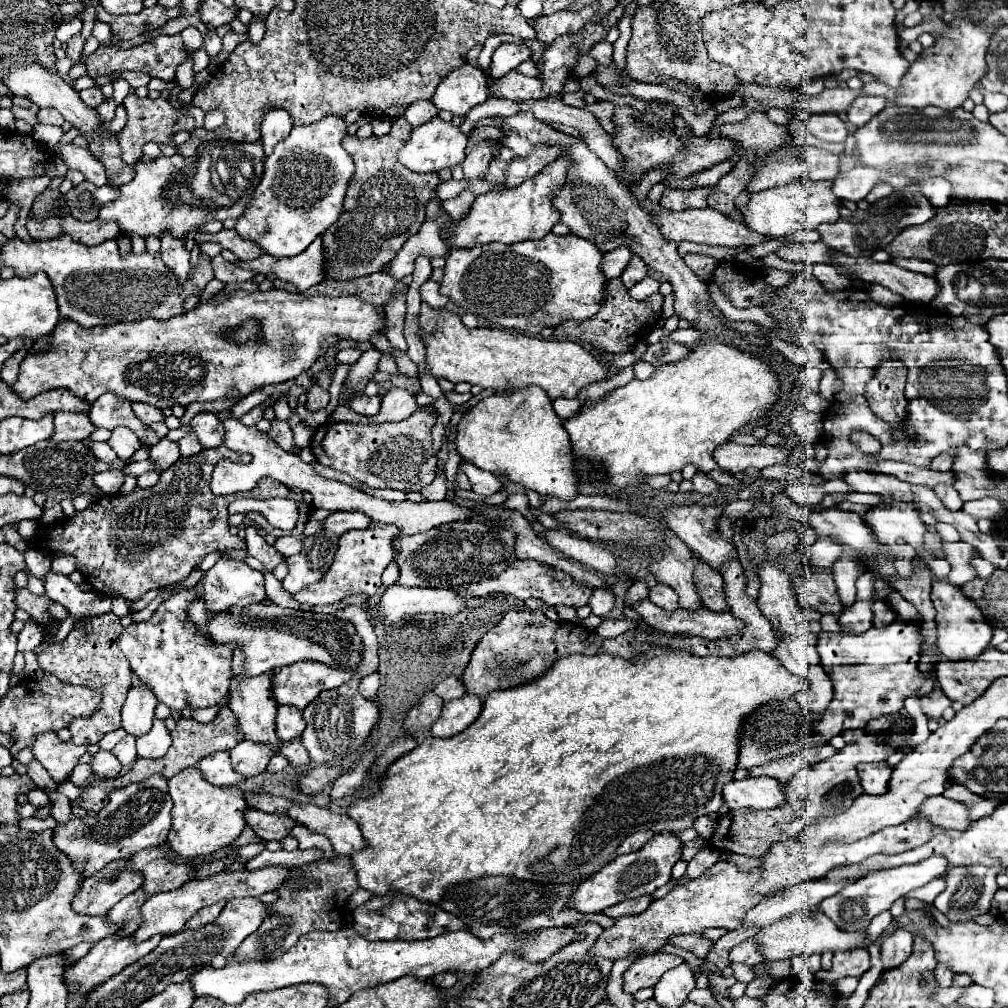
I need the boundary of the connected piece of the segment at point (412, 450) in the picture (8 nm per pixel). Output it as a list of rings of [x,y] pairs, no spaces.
[[[429,406],[417,408],[403,422],[383,424],[351,424],[333,422],[315,430],[311,452],[315,460],[327,468],[347,472],[369,488],[393,488],[403,492],[419,492],[437,476],[437,457],[433,450],[431,428],[435,414]]]

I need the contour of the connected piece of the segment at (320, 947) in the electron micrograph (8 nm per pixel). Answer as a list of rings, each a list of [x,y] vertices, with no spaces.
[[[341,928],[337,932],[311,932],[299,938],[299,942],[273,960],[241,960],[237,954],[227,956],[227,964],[223,968],[203,966],[195,972],[189,982],[193,986],[193,994],[213,996],[225,1004],[239,1004],[245,996],[253,992],[271,992],[277,988],[301,984],[301,982],[317,982],[329,988],[331,1006],[341,1006],[349,1000],[351,994],[363,988],[373,988],[385,982],[393,982],[401,976],[417,976],[421,980],[429,980],[439,972],[481,972],[491,966],[503,952],[515,950],[521,952],[529,960],[547,960],[555,950],[563,948],[569,940],[579,938],[573,930],[567,928],[547,928],[537,932],[531,938],[517,938],[515,934],[495,934],[489,940],[475,938],[469,930],[441,934],[431,940],[391,940],[391,942],[369,942],[361,938],[353,928]]]

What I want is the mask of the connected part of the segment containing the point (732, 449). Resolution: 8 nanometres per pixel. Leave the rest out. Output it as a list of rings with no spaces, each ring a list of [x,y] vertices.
[[[725,442],[713,450],[713,460],[719,464],[719,468],[737,474],[745,468],[753,466],[757,470],[773,464],[781,464],[787,460],[791,450],[787,448],[775,448],[775,446],[739,446],[733,442]]]

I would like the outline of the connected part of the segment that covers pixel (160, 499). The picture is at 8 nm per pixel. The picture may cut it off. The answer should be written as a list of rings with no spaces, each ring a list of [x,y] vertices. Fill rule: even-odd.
[[[225,446],[215,448],[215,452],[203,450],[195,456],[181,458],[181,462],[161,472],[153,488],[135,488],[127,496],[107,494],[95,500],[91,508],[77,512],[75,518],[39,530],[35,542],[57,556],[77,556],[87,584],[105,596],[137,600],[149,590],[183,582],[209,552],[246,549],[245,541],[229,532],[227,506],[231,502],[217,500],[209,490],[211,472],[219,458],[231,458],[241,464],[251,462],[249,454],[237,454]]]

